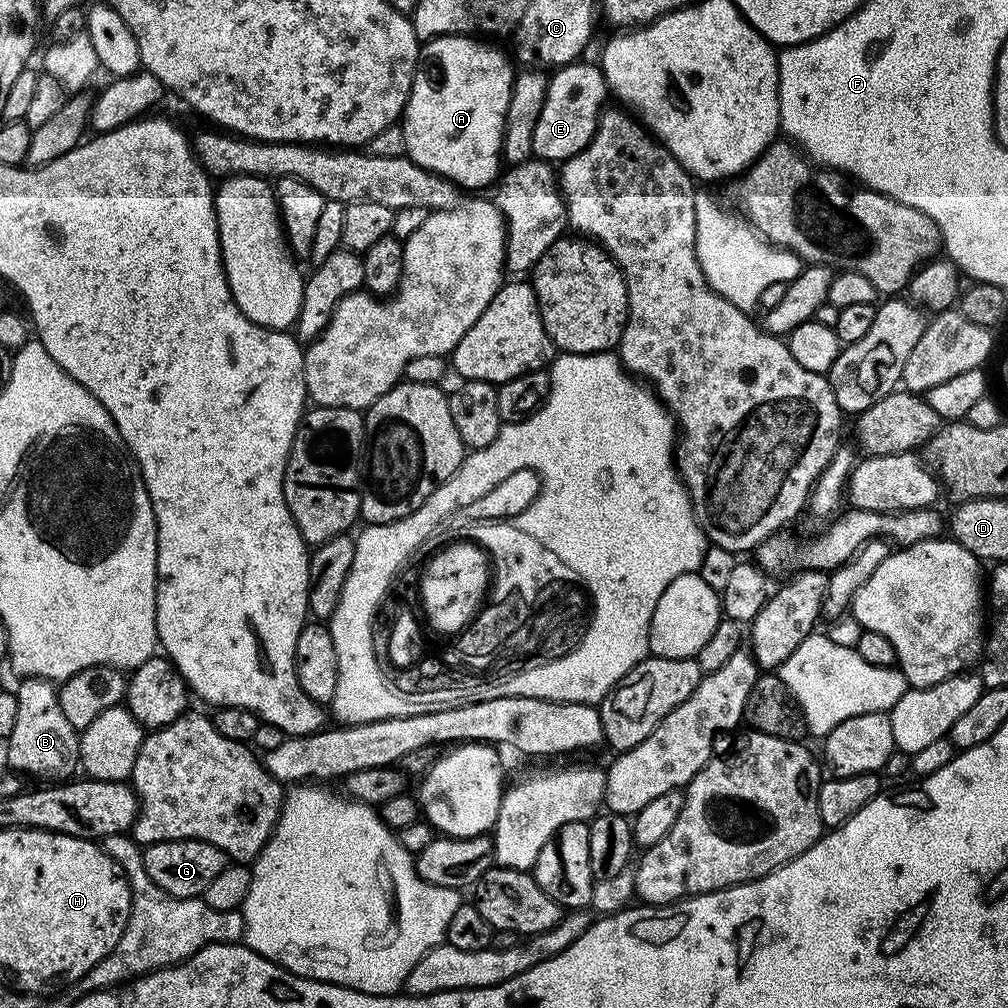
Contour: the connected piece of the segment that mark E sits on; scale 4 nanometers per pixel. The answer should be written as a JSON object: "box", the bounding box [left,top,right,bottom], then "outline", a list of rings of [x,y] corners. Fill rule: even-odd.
{"box":[532,63,610,160],"outline":[[[584,63],[565,64],[549,75],[546,100],[542,102],[542,112],[534,122],[532,154],[537,160],[568,160],[582,151],[596,132],[596,121],[605,111],[604,99],[609,99],[610,89],[599,67],[595,63]]]}

